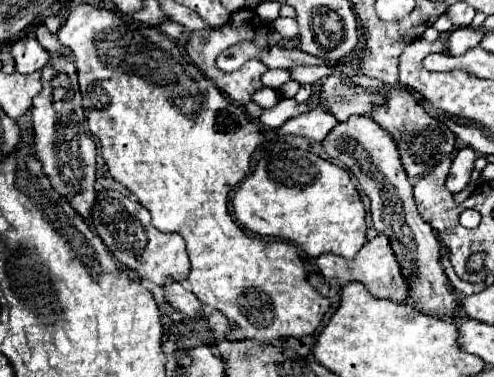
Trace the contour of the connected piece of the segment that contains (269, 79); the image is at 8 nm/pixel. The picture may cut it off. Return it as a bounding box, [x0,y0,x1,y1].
[262,69,290,89]

